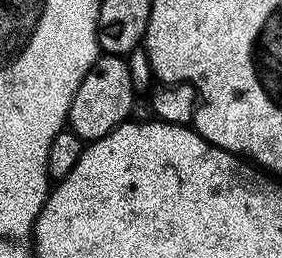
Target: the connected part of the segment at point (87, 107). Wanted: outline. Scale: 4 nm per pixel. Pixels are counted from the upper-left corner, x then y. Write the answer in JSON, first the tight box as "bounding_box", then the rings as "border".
{"bounding_box":[68,55,136,143],"border":[[[99,55],[96,63],[92,63],[88,75],[84,75],[84,83],[76,87],[68,118],[69,132],[75,133],[84,143],[108,135],[133,114],[130,112],[134,109],[134,98],[136,92],[129,75],[127,58],[122,55]]]}

